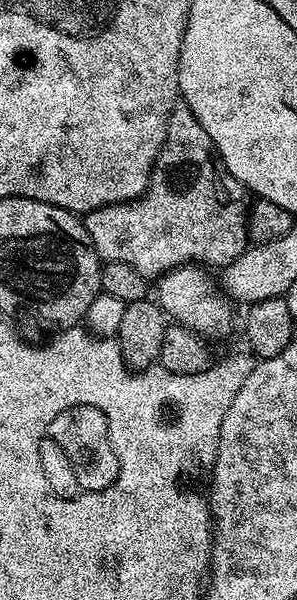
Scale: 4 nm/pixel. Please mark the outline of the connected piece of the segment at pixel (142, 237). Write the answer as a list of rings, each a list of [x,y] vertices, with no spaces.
[[[177,103],[172,106],[164,147],[156,156],[144,194],[135,201],[121,201],[118,205],[103,205],[100,209],[94,209],[83,218],[83,222],[101,262],[130,263],[130,267],[137,269],[144,277],[156,279],[178,265],[229,265],[239,253],[249,248],[249,208],[250,201],[244,185],[230,175],[220,154],[212,146],[210,135],[206,135],[202,123],[194,119],[194,111],[190,111],[186,104]]]

